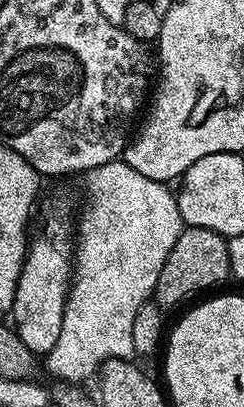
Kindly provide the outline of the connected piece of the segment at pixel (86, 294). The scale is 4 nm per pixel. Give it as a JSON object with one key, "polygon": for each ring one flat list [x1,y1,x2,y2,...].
{"polygon":[[122,159,111,161,102,167,89,169,83,181,84,210,80,213,80,219,78,215,78,228,74,233,74,280,68,287,68,298,66,299,64,318,62,319,62,331,58,331,58,343,54,343,54,347,46,355,48,369,60,380,60,383,82,383,78,381,84,381,87,377,95,378,100,372,102,363,106,363,110,359,128,359,133,356,134,319,138,315,140,308,149,304,150,298,155,294,158,275,162,271,162,263,166,263,166,255,170,255,174,243,178,243,178,235,186,228,182,215,178,211,175,192,163,181,146,179,146,175,134,171,134,167,130,167]]}

